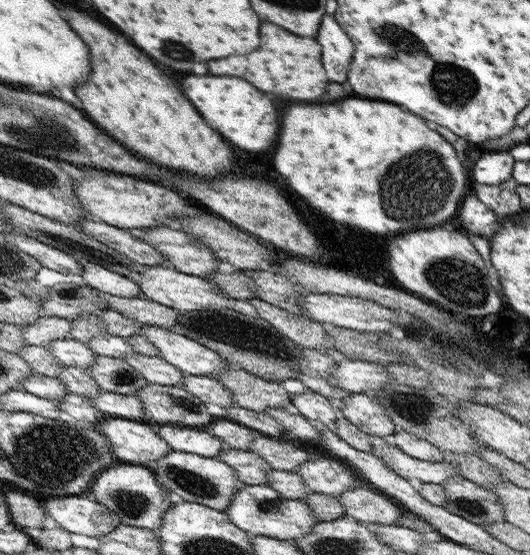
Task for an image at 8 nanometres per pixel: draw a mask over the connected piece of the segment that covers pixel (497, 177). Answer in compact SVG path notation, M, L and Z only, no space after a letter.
M484 151L470 171L474 182L497 185L511 178L513 157L507 151Z

